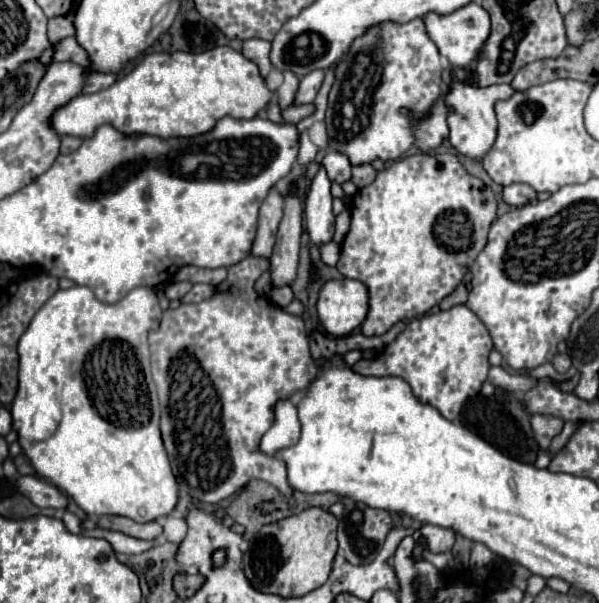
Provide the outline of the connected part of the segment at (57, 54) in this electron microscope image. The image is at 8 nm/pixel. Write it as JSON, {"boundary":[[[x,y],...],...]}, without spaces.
{"boundary":[[[66,37],[58,43],[54,43],[54,55],[52,61],[74,61],[82,67],[88,65],[88,55],[86,51],[76,43],[74,37]]]}

